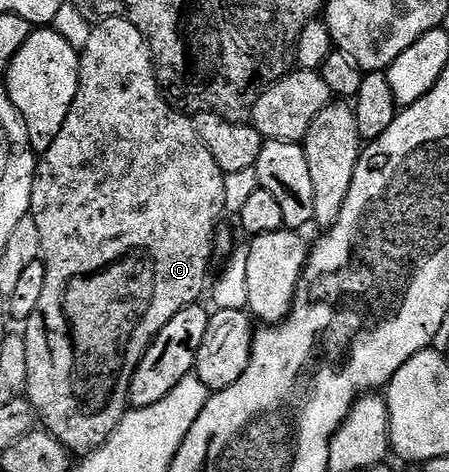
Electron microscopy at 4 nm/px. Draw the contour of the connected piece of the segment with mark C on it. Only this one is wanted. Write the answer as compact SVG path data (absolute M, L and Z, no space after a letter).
M121 16L119 18L106 18L97 21L90 32L90 40L86 40L86 48L79 51L80 56L80 83L78 84L78 92L74 96L74 104L70 108L70 112L66 116L66 124L62 124L62 132L58 132L58 136L54 136L54 144L50 144L50 148L45 154L39 155L36 163L36 179L32 185L32 208L30 217L34 220L34 224L38 224L38 236L42 236L42 248L40 249L40 257L46 268L46 288L42 288L42 296L38 299L38 308L34 308L34 312L28 317L27 322L23 323L22 333L26 340L26 376L28 377L28 388L26 391L27 401L32 403L32 409L42 421L43 429L52 434L58 441L62 443L73 455L87 456L92 454L102 444L106 444L106 440L110 440L112 434L117 433L120 428L120 421L126 416L129 409L128 389L130 388L130 380L134 376L134 372L138 368L138 364L142 360L142 356L148 351L148 345L158 336L158 332L162 332L162 328L166 328L166 324L178 312L182 312L182 308L187 306L195 306L201 301L200 293L205 293L208 278L208 260L214 256L214 243L216 241L216 231L220 223L220 217L225 217L224 208L224 173L222 168L218 168L218 163L214 160L214 156L210 156L210 148L206 148L206 144L202 144L202 140L196 131L195 121L187 113L181 112L166 97L160 80L156 76L156 63L152 60L152 50L148 46L148 41L142 36L139 28L128 21L127 18Z

